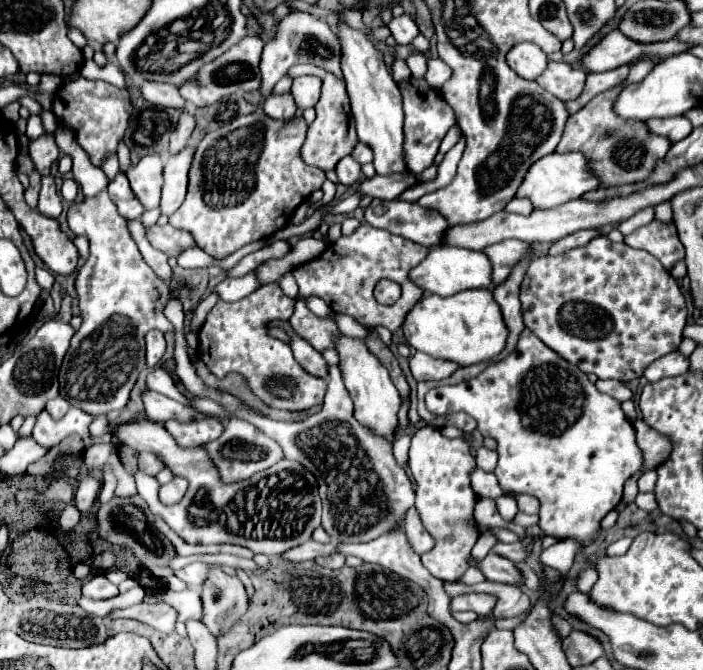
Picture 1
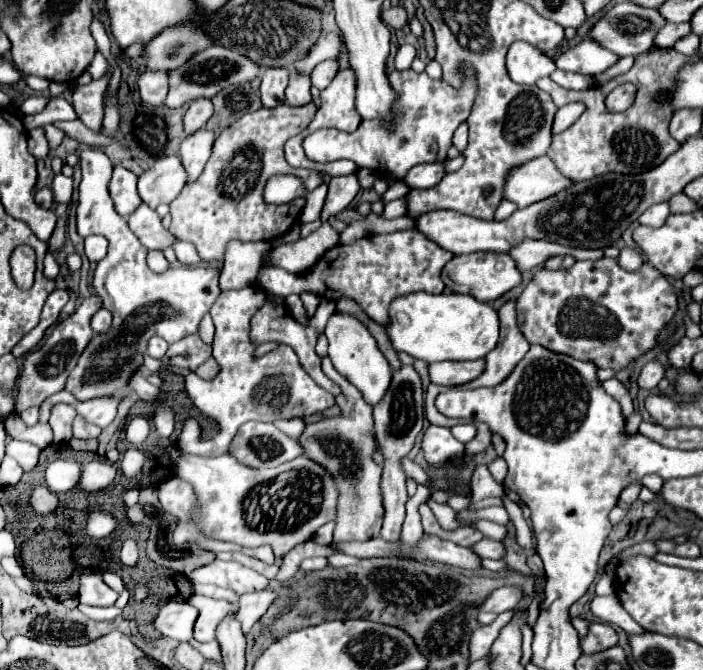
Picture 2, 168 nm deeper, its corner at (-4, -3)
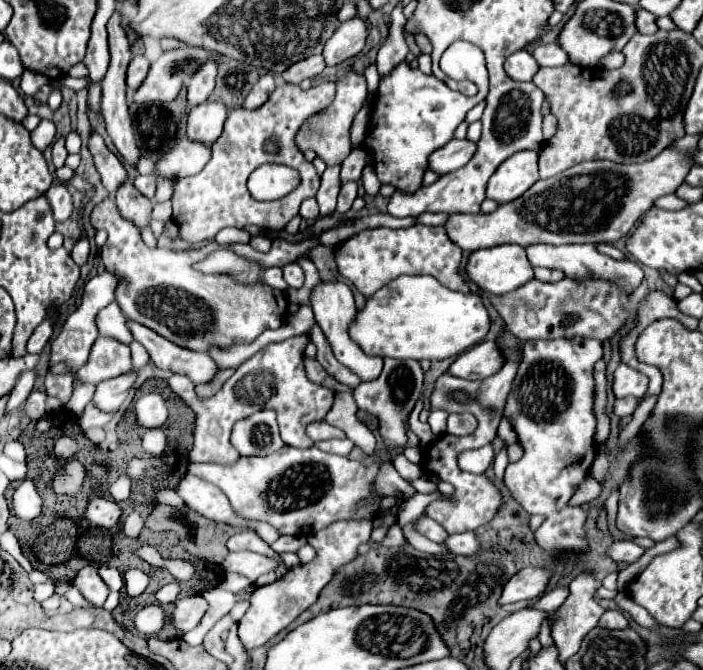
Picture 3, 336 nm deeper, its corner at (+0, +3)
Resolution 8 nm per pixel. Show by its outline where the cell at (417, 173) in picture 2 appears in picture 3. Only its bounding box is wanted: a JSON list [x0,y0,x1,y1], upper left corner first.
[430,139,476,175]

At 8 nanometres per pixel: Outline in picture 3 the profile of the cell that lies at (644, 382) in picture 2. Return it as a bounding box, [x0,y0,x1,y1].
[612,365,648,399]

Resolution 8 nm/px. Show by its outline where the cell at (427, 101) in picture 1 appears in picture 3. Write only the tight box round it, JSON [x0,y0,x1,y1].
[364,61,488,195]

